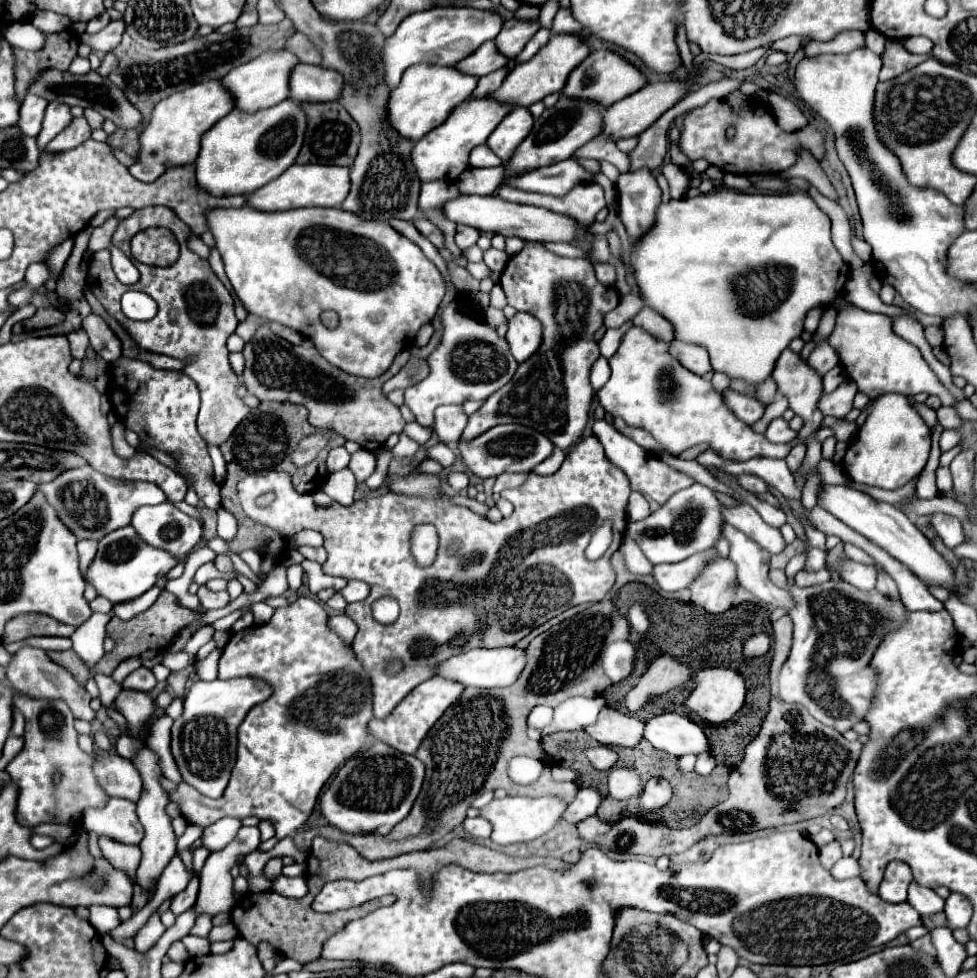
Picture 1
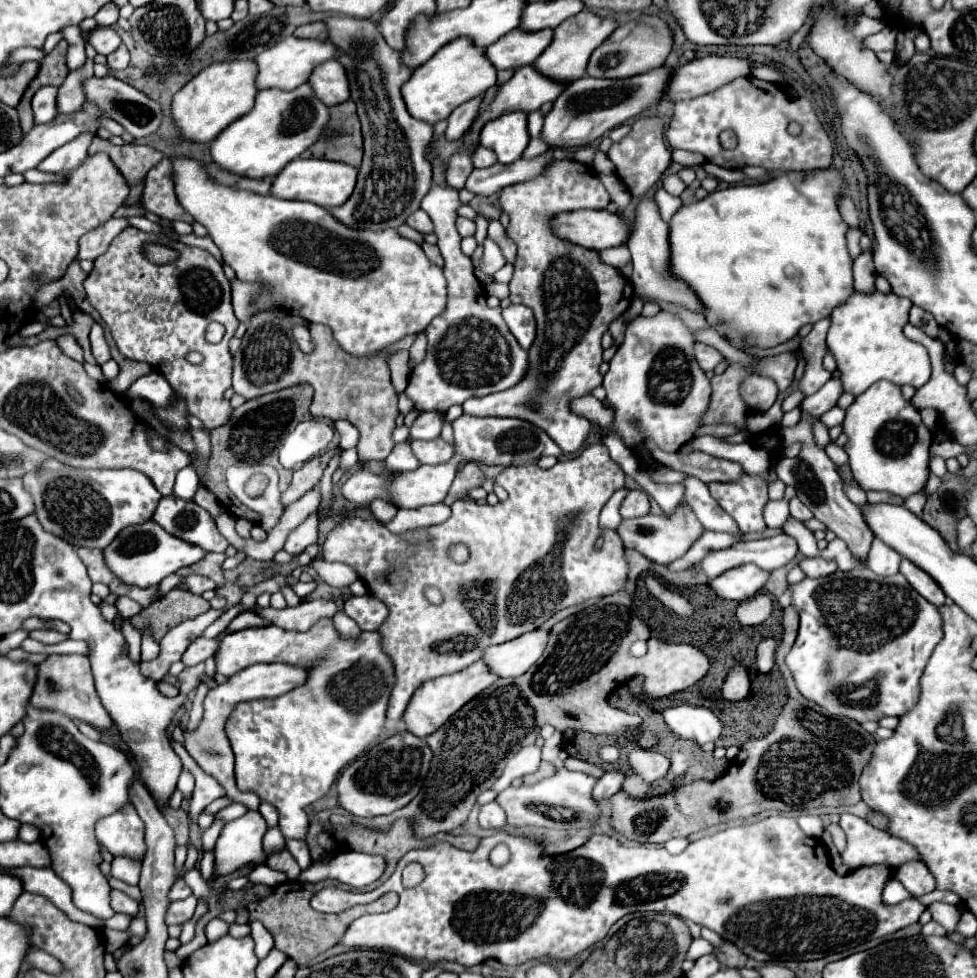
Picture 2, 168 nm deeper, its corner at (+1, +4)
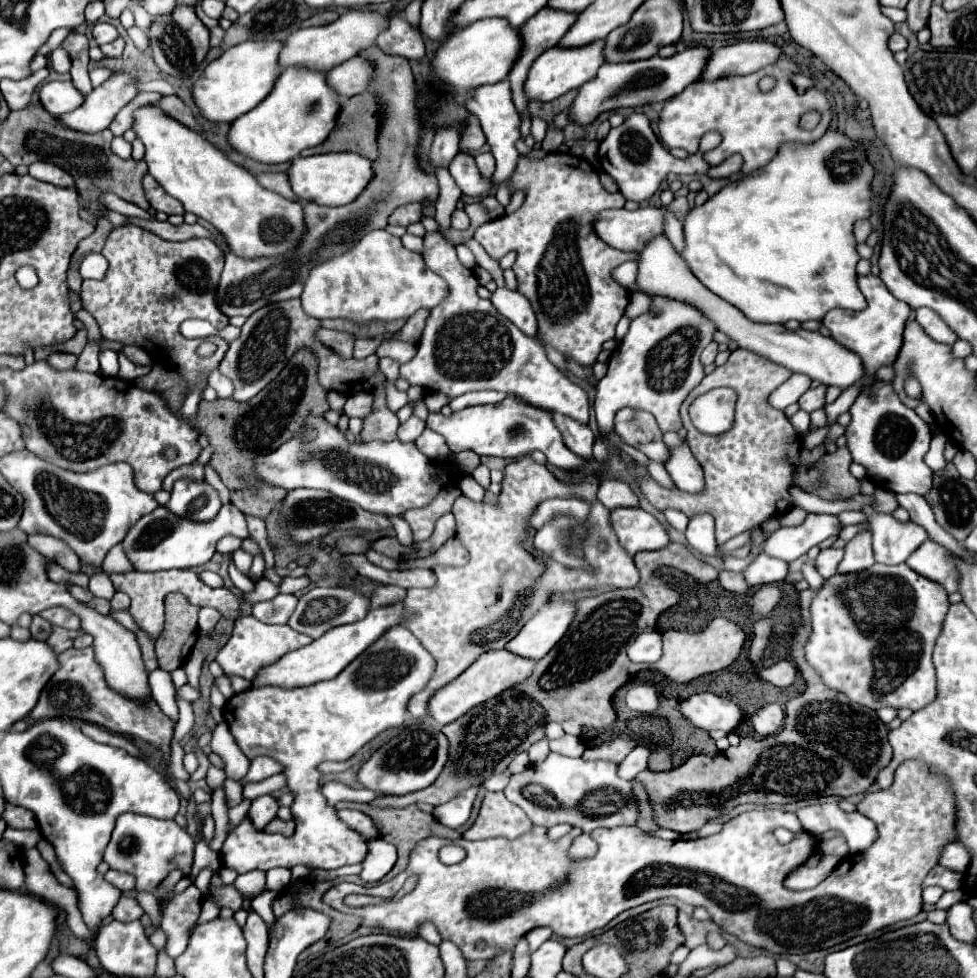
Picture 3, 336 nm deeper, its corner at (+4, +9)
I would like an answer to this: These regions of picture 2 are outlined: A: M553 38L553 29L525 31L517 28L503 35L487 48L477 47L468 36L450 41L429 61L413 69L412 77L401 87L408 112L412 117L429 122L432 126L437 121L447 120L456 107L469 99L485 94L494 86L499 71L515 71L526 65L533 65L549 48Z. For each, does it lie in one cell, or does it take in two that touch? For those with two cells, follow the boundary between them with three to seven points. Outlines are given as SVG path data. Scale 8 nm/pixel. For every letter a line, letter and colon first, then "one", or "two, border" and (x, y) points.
A: two, border (485, 48), (484, 52), (497, 72)

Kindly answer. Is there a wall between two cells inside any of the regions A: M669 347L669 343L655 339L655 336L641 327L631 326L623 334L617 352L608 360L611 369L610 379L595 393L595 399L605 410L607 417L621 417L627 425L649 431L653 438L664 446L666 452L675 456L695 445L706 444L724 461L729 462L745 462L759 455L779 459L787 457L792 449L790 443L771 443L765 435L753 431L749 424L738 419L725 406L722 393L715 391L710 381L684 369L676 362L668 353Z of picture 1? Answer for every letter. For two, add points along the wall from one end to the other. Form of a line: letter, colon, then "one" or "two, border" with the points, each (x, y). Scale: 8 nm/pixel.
A: one

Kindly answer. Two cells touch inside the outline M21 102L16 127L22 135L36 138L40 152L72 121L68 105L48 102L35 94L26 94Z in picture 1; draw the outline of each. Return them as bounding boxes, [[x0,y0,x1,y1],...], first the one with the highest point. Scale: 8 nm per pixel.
[[16,94,48,138],[36,102,73,152]]

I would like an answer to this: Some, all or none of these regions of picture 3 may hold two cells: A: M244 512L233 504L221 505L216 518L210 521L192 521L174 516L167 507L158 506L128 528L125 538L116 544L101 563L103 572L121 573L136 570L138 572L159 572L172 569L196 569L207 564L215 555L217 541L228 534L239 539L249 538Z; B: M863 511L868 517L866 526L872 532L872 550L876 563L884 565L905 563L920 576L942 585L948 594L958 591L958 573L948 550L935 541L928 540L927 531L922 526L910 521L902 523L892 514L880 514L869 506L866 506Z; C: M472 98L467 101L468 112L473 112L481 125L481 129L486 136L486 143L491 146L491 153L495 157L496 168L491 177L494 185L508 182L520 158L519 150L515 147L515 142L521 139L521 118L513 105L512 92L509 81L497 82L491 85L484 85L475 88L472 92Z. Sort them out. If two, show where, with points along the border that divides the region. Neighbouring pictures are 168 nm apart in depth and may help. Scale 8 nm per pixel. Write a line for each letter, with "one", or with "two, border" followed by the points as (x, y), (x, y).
A: two, border (120, 543), (128, 561), (135, 569)
B: two, border (927, 539), (906, 558), (905, 562)
C: one

